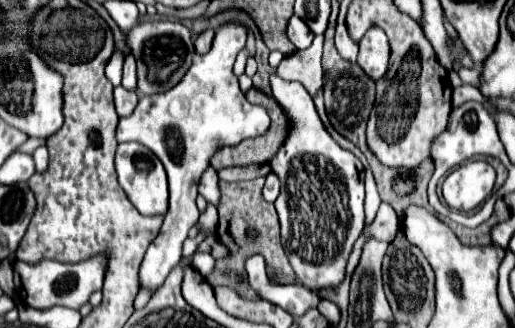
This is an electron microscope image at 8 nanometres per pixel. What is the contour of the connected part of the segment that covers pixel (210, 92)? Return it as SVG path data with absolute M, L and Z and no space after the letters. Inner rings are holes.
M226 24L216 30L214 44L208 54L194 56L192 68L176 88L160 96L142 96L130 116L120 118L116 138L118 142L140 142L150 148L168 172L170 206L160 234L148 246L140 266L140 288L152 294L164 284L170 270L182 258L182 242L188 238L190 228L198 222L196 186L210 164L212 154L220 146L234 146L244 138L264 136L270 128L270 116L266 108L250 104L238 86L238 78L232 74L238 52L246 46L246 28L240 24Z

